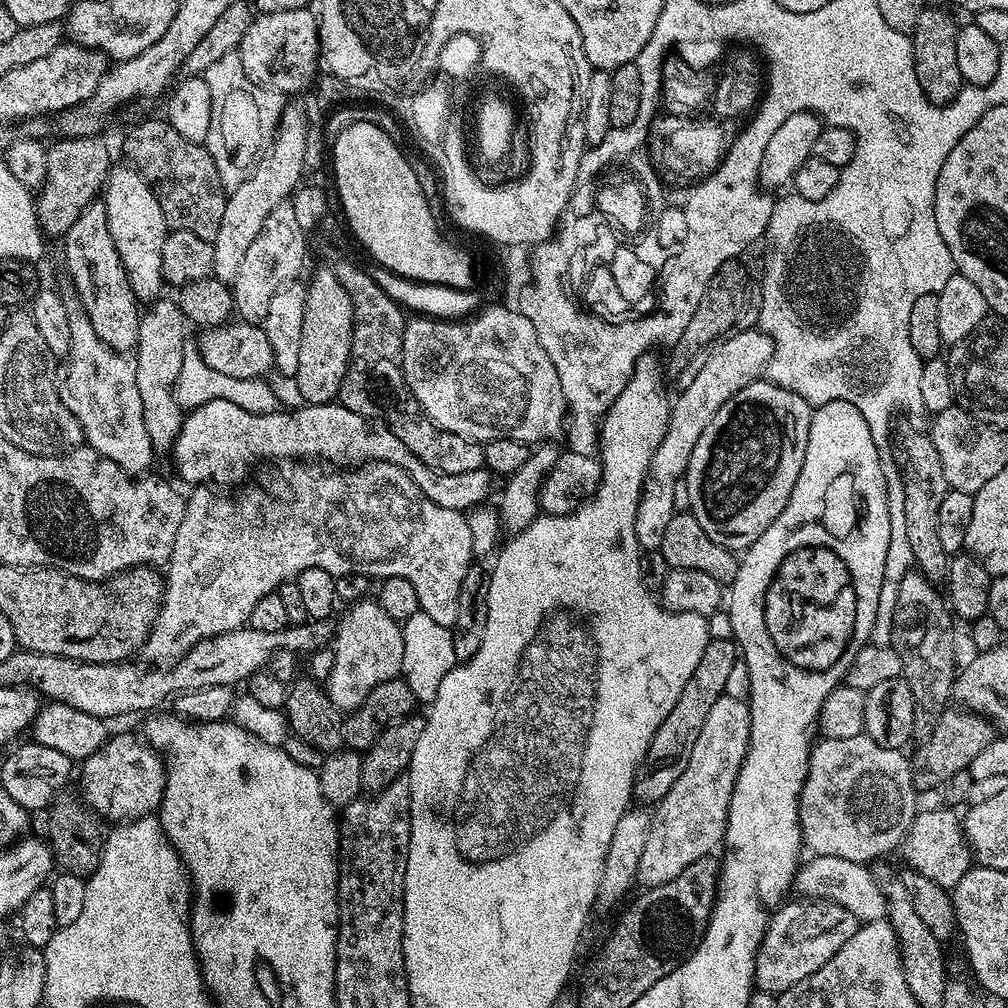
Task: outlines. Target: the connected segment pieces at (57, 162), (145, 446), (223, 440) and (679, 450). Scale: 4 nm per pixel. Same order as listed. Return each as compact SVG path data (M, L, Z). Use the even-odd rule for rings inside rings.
M99 135L60 138L56 145L49 147L44 183L38 189L36 201L37 222L40 230L47 234L63 237L64 233L78 222L78 214L86 210L93 200L101 195L105 180L108 179L108 144Z
M64 282L64 285L59 285L58 291L70 321L70 350L56 365L58 398L62 406L66 406L66 410L70 410L74 418L78 418L87 447L98 450L98 454L113 460L129 476L139 477L151 469L148 467L152 464L154 449L150 442L150 434L146 434L146 422L142 418L142 397L138 395L135 359L131 355L115 352L110 346L106 346L106 342L98 338L98 334L94 334L94 326L90 326L86 310L71 283Z
M215 400L206 402L202 406L191 409L185 415L178 438L170 449L170 457L176 463L182 479L188 486L212 486L216 484L239 485L244 475L248 472L248 464L256 464L259 460L292 460L295 456L317 456L320 460L329 460L329 465L340 466L343 460L356 460L352 462L371 462L385 460L394 466L398 466L412 479L438 506L446 506L450 510L458 510L467 513L469 510L483 505L484 500L492 492L493 473L487 468L469 470L467 474L440 474L433 468L427 468L398 438L393 432L383 426L373 426L365 417L354 414L350 409L342 407L339 402L331 404L304 404L293 412L277 410L270 414L250 414L242 410L234 402Z
M759 330L740 331L733 331L723 337L699 361L700 369L691 373L692 381L681 390L677 400L675 397L671 401L666 434L662 442L658 442L652 455L640 495L638 514L634 518L634 534L645 553L651 554L662 546L670 518L674 518L678 511L676 483L685 479L690 454L694 454L694 446L698 446L702 430L710 426L710 418L714 418L714 414L718 414L718 410L722 410L722 406L726 406L726 402L730 402L730 398L734 398L738 390L750 386L765 375L772 357L772 339Z

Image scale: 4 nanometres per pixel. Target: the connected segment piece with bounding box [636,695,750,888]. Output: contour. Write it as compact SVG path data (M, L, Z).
M720 696L710 714L706 714L706 723L702 726L702 734L698 734L698 742L694 742L686 770L682 770L678 782L670 786L652 812L652 825L646 834L646 846L636 870L636 879L644 888L678 878L690 862L716 850L712 848L721 847L734 782L748 753L749 742L750 710L747 703Z

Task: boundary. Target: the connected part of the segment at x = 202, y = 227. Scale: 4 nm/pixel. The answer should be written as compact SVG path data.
M167 119L160 120L144 120L141 124L136 124L124 136L124 156L131 167L138 170L138 174L142 174L142 178L146 178L146 182L150 186L150 190L154 190L154 198L158 198L158 206L162 206L162 214L166 218L169 229L172 230L190 230L190 234L198 234L198 238L203 240L213 240L218 238L218 225L222 222L222 210L226 210L226 202L228 197L222 178L218 178L218 166L214 166L214 158L210 158L207 148L203 144L195 144L190 142L190 138L182 138L182 134L178 134L178 130L174 130L174 126L170 126Z

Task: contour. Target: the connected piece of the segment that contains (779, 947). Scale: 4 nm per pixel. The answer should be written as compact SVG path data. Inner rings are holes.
M829 900L796 903L800 904L785 902L772 913L772 918L768 921L768 929L764 932L760 947L756 949L756 978L754 984L761 992L779 994L790 990L790 986L794 986L798 982L802 982L802 978L814 974L814 970L818 970L838 950L842 950L842 946L846 946L846 942L850 938L854 938L856 933L858 922L854 918L854 914L850 914L850 910L846 910Z

